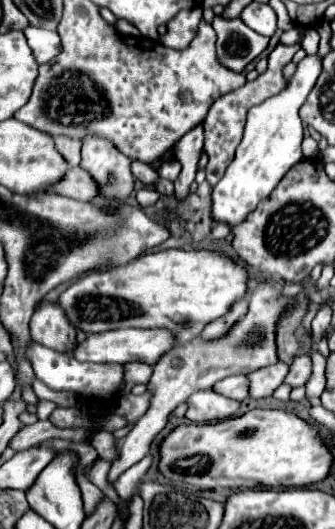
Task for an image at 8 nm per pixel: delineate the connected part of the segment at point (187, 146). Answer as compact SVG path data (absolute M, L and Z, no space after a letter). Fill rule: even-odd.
M200 124L196 126L196 130L190 130L188 134L184 134L184 138L174 146L174 158L182 164L180 178L174 182L178 200L184 200L188 196L188 188L194 182L194 176L198 170L202 144L204 144L204 130Z

